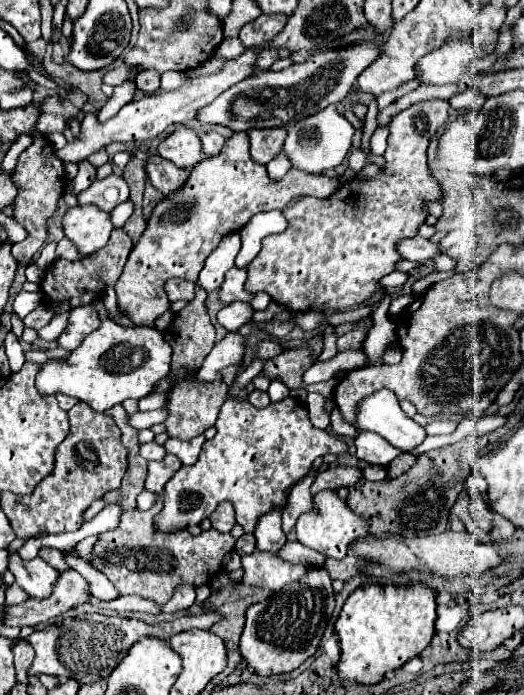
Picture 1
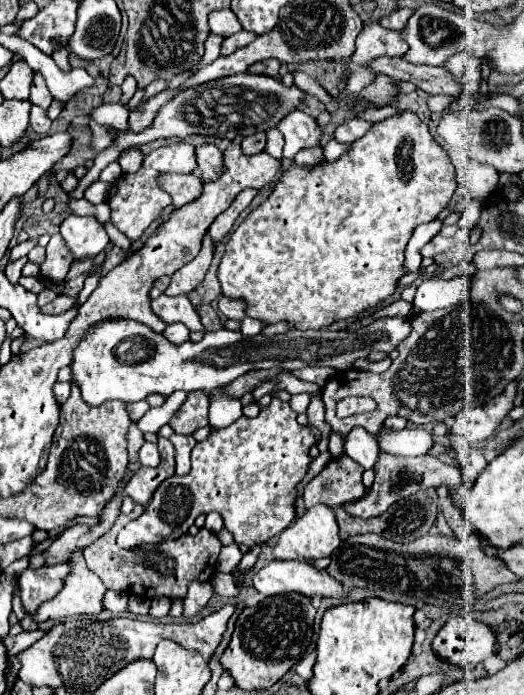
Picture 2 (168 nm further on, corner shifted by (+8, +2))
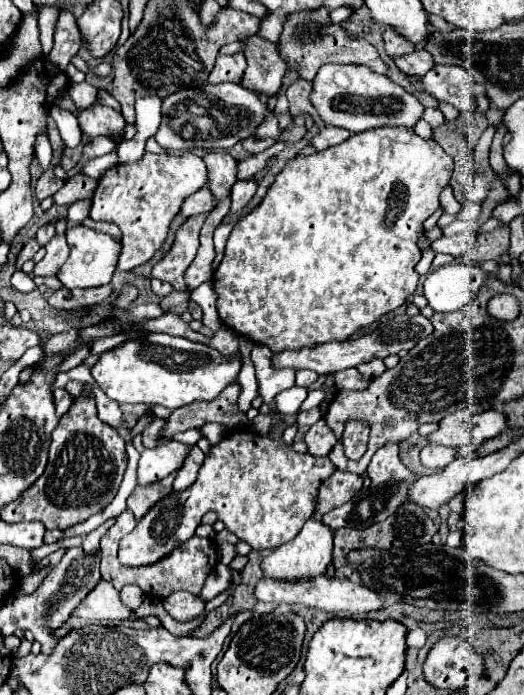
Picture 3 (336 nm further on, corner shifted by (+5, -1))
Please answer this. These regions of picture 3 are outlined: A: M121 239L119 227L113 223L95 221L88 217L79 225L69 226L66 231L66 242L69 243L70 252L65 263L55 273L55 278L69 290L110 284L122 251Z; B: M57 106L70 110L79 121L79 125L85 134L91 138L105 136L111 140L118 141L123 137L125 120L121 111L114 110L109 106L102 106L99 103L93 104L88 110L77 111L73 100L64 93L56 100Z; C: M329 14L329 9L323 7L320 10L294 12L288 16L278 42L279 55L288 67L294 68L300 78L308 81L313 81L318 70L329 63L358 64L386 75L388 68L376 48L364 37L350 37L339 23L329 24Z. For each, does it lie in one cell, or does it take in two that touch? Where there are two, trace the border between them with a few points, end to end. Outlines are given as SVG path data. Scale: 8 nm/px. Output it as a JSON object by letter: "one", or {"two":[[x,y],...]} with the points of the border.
{"A":{"two":[[80,224],[91,227],[96,231],[109,233],[120,240]]},"B":"one","C":"one"}

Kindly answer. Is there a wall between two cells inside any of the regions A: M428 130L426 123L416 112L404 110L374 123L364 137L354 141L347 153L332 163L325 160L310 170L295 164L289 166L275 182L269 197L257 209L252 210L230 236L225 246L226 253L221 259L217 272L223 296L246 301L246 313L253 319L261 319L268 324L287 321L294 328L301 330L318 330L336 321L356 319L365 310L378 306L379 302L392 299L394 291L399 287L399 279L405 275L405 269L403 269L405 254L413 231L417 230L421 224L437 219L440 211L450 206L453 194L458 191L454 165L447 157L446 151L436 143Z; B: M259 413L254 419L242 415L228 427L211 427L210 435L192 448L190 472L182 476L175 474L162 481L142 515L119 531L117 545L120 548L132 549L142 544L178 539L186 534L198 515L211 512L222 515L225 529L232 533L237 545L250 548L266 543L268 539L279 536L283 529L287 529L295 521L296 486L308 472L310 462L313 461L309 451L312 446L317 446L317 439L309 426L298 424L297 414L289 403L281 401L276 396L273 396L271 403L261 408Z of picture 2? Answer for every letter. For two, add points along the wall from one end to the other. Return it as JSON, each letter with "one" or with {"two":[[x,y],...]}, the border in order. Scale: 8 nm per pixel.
{"A":"one","B":"one"}

